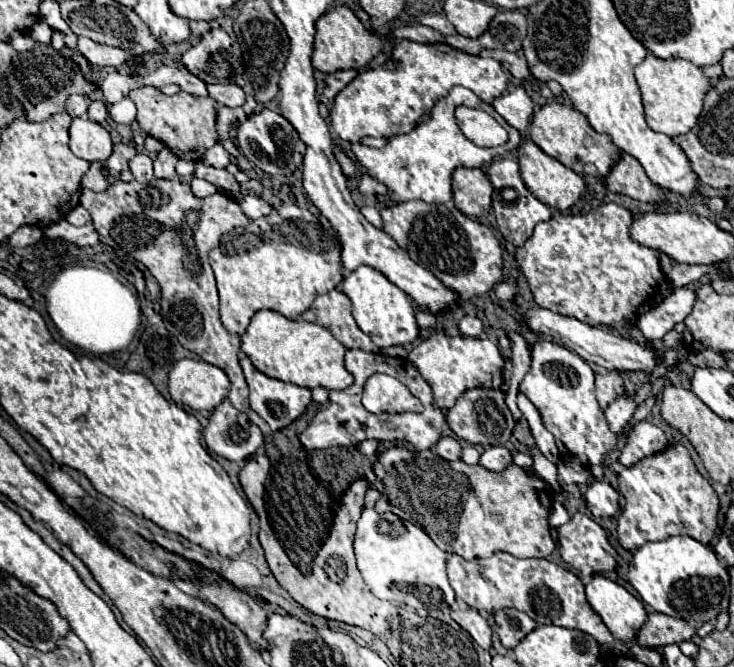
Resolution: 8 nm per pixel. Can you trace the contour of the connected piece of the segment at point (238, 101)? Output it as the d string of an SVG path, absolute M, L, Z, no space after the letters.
M230 83L230 85L206 85L208 87L208 93L214 101L218 101L220 105L226 105L226 107L242 107L244 101L246 101L246 95L244 91Z

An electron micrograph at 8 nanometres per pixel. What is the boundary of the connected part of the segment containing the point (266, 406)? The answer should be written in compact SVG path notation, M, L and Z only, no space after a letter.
M240 357L240 367L244 371L244 377L246 377L246 383L248 383L248 389L250 389L250 409L256 411L268 425L272 431L280 431L284 429L286 425L290 425L294 419L298 419L306 405L312 401L312 395L310 395L310 389L306 387L298 387L294 383L284 383L280 379L272 379L264 373L260 373L250 361L248 357Z

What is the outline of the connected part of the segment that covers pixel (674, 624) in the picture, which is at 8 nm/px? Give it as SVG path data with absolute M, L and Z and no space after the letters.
M650 613L646 625L640 629L636 641L646 647L660 649L668 643L682 643L690 641L696 635L696 629L688 625L684 619L676 619L664 613Z

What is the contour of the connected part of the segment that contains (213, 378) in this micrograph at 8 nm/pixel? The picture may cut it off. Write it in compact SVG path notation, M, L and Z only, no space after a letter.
M182 359L170 371L168 391L180 405L194 411L214 411L228 397L230 379L222 369L206 361Z

